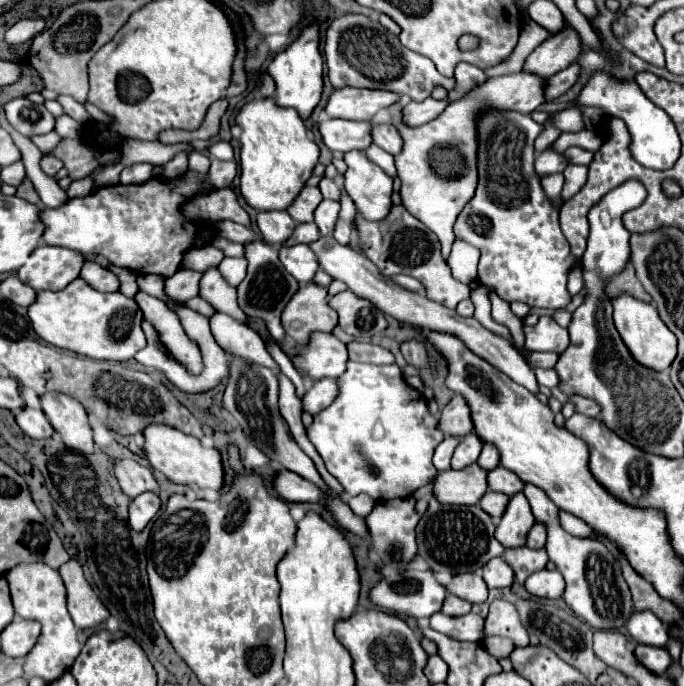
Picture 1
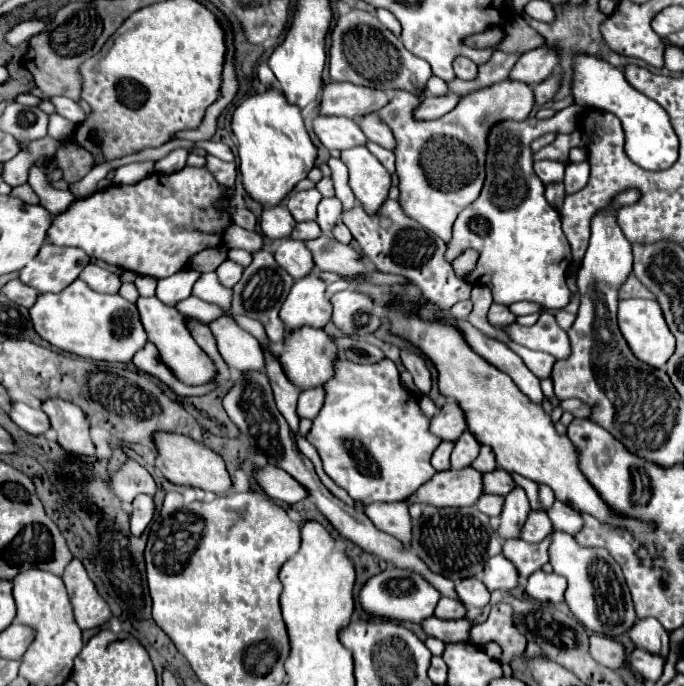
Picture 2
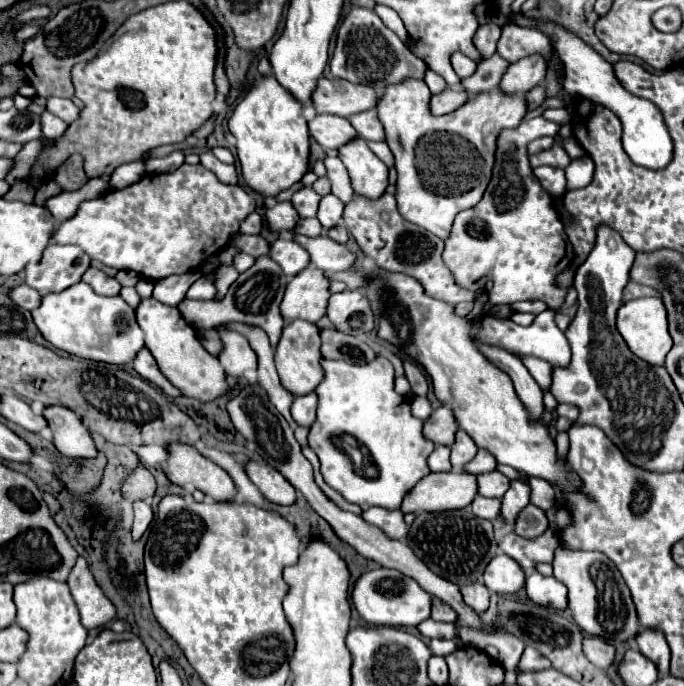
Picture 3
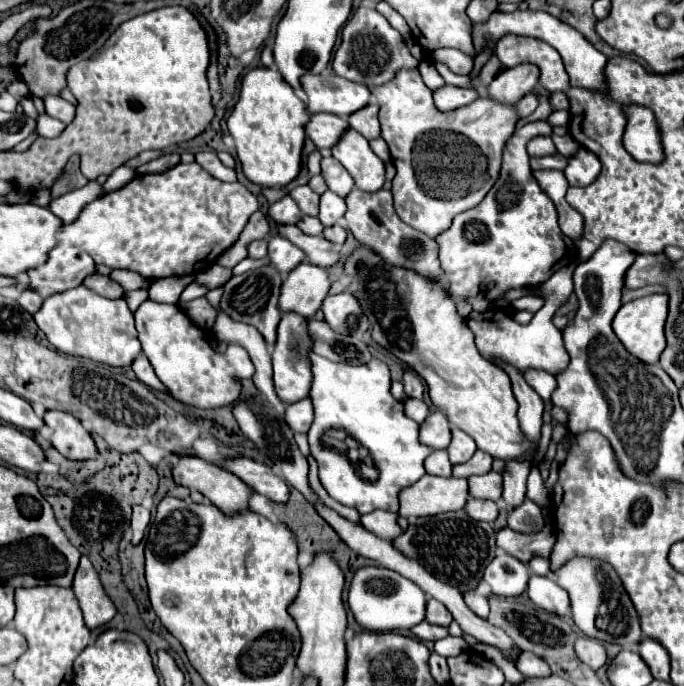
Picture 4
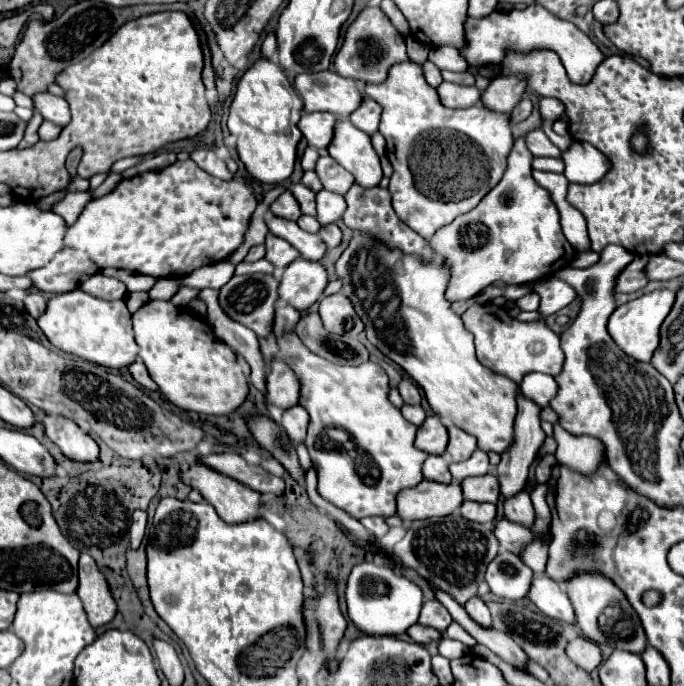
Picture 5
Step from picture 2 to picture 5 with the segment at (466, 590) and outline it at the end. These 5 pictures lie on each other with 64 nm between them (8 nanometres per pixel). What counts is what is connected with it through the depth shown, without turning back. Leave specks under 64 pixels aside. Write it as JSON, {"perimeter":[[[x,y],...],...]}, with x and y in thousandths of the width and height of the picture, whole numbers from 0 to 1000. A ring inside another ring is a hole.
{"perimeter":[[[693,869],[690,875],[684,875],[681,892],[687,895],[687,901],[690,901],[696,910],[702,910],[702,913],[719,913],[719,907],[716,907],[716,892],[713,892],[711,880],[708,880],[699,869]]]}

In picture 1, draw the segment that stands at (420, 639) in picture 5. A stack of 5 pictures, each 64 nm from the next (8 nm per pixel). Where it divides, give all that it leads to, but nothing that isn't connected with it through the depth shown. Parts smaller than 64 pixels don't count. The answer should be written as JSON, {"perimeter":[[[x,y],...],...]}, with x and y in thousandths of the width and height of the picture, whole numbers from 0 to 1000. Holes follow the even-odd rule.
{"perimeter":[[[637,892],[626,901],[626,913],[632,918],[655,924],[667,933],[684,933],[684,936],[702,936],[705,933],[705,915],[708,904],[699,895],[681,895],[681,898],[652,898],[646,892]]]}

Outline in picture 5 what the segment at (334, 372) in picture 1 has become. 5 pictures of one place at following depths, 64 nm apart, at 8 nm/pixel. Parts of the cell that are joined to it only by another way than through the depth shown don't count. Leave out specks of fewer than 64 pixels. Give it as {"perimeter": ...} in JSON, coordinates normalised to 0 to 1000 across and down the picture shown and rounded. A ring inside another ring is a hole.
{"perimeter":[[[404,440],[404,458],[401,458],[401,484],[412,487],[418,481],[430,481],[433,469],[439,466],[439,455],[430,452],[430,446],[415,446],[415,440]],[[401,525],[398,539],[389,548],[389,574],[386,574],[389,589],[404,592],[409,598],[421,598],[436,589],[436,571],[439,560],[433,545],[412,528]]]}

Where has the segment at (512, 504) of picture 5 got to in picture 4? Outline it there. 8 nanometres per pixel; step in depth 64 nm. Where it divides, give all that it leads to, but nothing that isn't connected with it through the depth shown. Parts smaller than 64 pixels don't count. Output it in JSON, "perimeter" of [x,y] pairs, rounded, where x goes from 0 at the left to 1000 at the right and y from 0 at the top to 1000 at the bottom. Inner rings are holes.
{"perimeter":[[[766,726],[754,743],[743,743],[743,767],[757,776],[787,776],[795,767],[795,755],[789,749],[789,738],[781,735],[775,726]]]}

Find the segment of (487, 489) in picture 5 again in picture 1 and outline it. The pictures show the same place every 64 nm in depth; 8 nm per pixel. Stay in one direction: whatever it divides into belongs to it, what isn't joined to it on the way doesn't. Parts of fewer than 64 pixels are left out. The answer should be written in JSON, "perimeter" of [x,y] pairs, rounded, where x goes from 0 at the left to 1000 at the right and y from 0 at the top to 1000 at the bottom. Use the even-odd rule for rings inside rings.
{"perimeter":[[[734,679],[713,688],[713,711],[722,717],[734,717],[734,720],[749,723],[749,720],[760,717],[763,708],[766,708],[766,703],[751,688],[746,688]]]}

